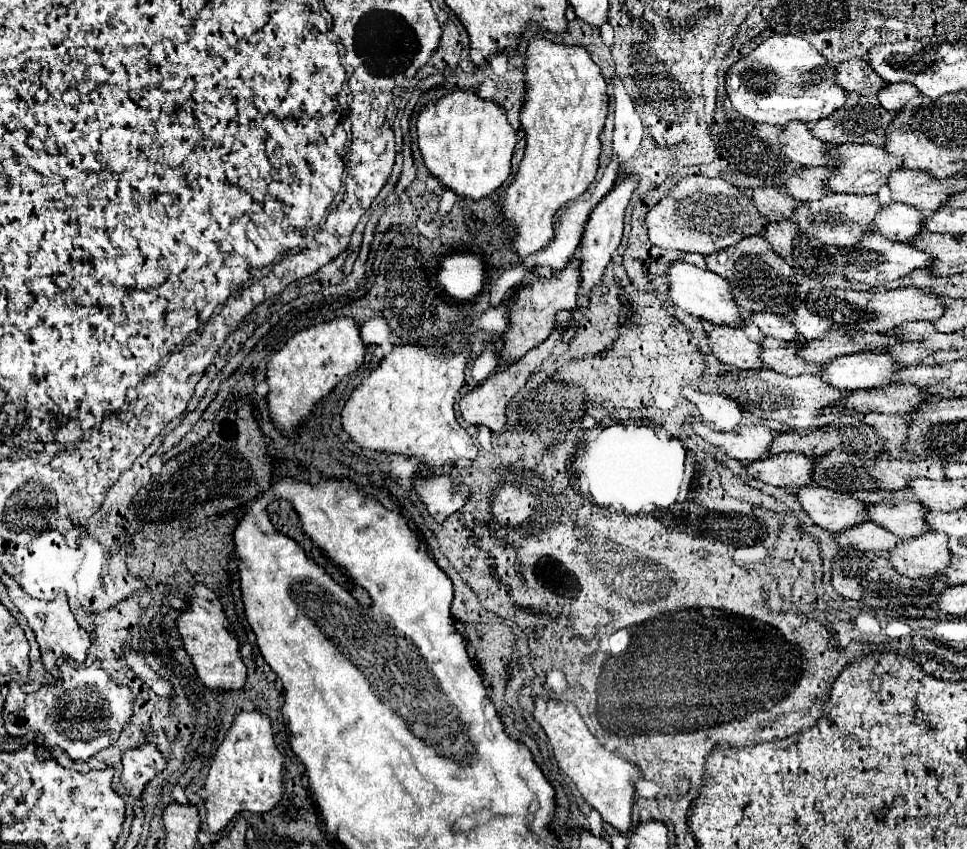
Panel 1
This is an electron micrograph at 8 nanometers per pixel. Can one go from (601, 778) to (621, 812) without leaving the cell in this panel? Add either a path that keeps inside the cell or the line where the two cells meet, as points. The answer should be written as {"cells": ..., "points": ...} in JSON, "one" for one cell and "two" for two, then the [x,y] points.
{"cells":"one","points":[[614,795]]}

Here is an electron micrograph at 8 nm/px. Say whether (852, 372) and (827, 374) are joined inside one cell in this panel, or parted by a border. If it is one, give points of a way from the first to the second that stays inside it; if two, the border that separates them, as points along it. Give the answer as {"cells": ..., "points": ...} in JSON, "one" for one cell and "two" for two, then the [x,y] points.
{"cells":"one","points":[[840,372]]}

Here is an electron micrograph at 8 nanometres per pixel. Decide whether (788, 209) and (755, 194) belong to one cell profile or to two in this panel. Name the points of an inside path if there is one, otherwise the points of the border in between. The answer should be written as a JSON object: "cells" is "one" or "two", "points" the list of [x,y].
{"cells":"one","points":[[772,200]]}

